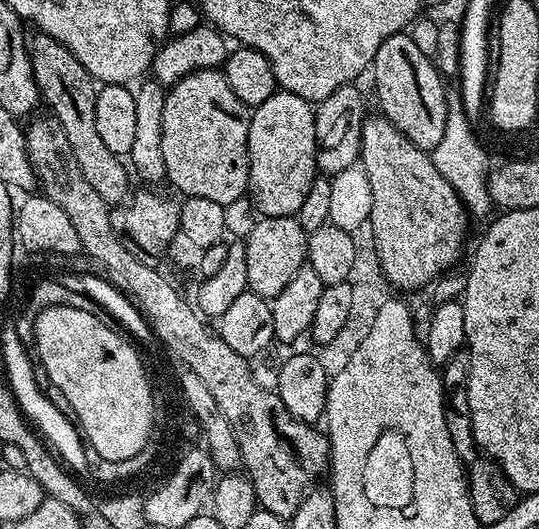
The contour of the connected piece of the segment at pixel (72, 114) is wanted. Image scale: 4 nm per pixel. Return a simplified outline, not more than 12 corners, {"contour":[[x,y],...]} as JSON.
{"contour":[[55,38],[28,45],[40,99],[105,204],[131,196],[95,127],[93,77]]}

